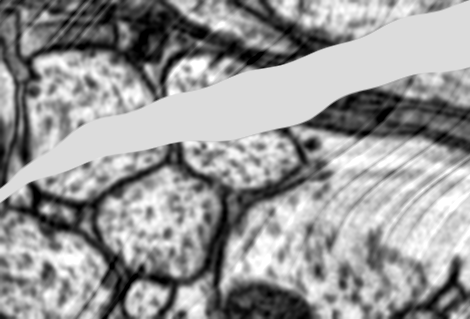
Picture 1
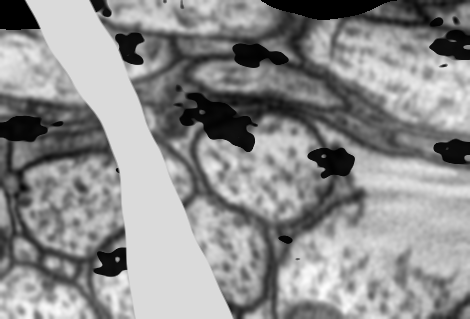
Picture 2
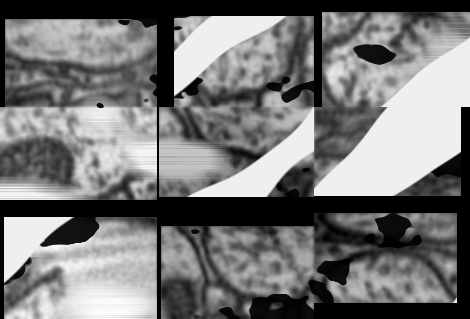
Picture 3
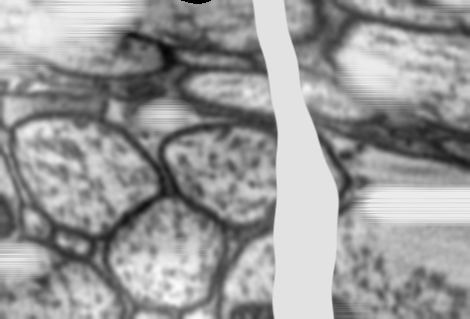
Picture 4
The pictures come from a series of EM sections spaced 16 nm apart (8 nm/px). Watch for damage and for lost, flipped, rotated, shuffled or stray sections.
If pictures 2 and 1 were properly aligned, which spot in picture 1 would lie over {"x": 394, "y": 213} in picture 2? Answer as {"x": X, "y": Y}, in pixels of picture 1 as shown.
{"x": 360, "y": 191}

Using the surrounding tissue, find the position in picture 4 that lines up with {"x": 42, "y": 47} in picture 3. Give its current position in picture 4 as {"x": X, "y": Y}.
{"x": 23, "y": 39}

